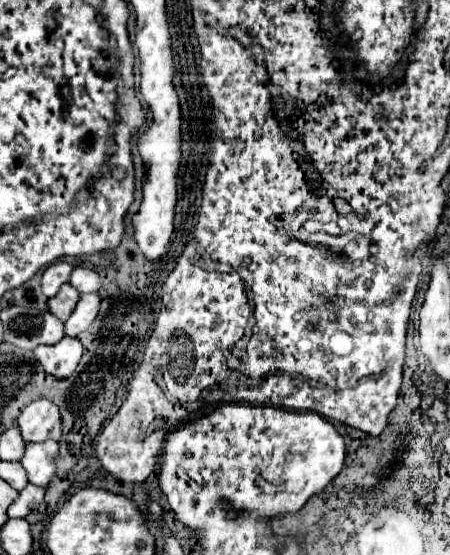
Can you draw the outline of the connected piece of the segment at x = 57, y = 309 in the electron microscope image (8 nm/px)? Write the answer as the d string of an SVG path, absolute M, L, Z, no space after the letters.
M68 283L68 285L60 287L60 293L56 297L48 299L50 313L54 313L60 321L66 321L68 315L74 311L78 299L80 299L80 291Z

